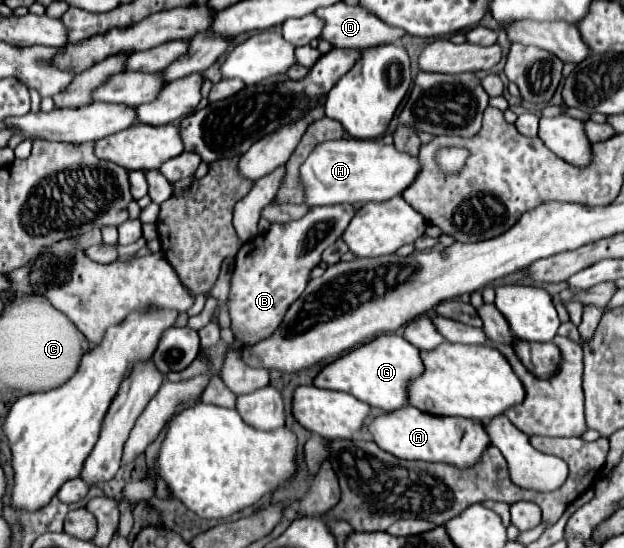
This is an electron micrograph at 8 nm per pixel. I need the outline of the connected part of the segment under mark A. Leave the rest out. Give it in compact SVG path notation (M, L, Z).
M404 406L394 412L386 412L376 416L368 432L372 434L372 440L386 452L404 458L404 460L428 460L428 462L448 462L458 468L472 466L480 460L482 452L488 448L490 440L484 432L482 422L460 418L460 416L432 416L426 412L420 412L414 406Z

